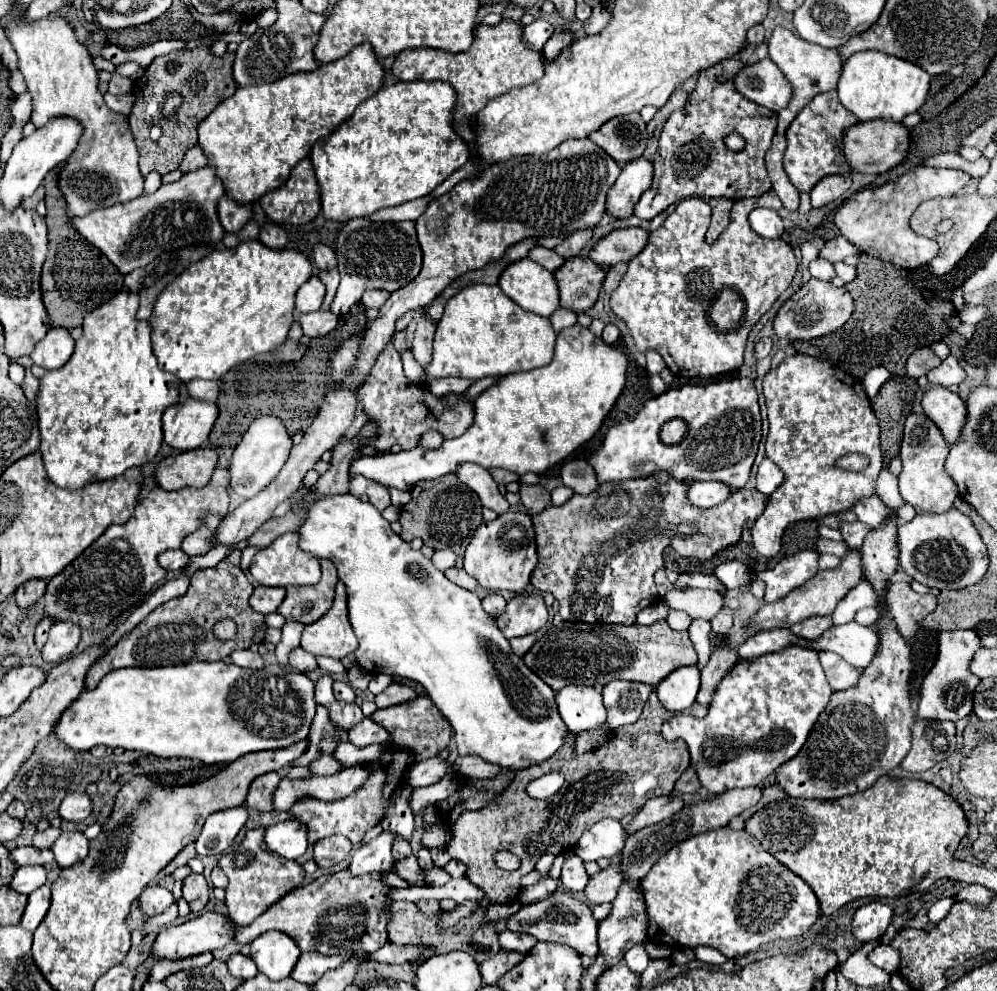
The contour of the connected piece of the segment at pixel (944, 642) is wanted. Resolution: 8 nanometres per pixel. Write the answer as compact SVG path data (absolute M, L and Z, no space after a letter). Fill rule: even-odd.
M954 630L954 632L940 632L938 644L938 660L934 662L932 670L926 674L920 690L920 704L916 710L916 718L922 720L950 720L958 722L972 712L972 696L974 688L978 686L980 678L974 674L970 676L968 664L974 652L980 648L980 638L974 630Z

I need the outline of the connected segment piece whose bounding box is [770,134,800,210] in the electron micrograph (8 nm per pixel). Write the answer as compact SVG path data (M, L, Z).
M776 134L772 138L772 148L770 148L770 180L772 180L772 190L782 200L782 206L788 210L796 210L800 204L800 194L792 186L792 182L788 180L782 168L784 148L786 148L786 138L782 134Z

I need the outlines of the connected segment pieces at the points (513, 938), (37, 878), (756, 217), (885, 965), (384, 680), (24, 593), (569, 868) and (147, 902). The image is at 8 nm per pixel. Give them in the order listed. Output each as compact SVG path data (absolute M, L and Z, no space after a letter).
M504 930L500 932L500 946L504 950L516 950L516 952L522 952L522 954L528 954L534 944L538 940L530 934L524 934L524 932L512 932L512 930Z
M20 866L10 882L10 886L20 894L30 894L42 884L46 884L46 868L44 866Z
M756 208L750 212L748 216L750 220L750 226L752 230L762 236L762 238L780 238L782 232L784 232L784 226L782 226L782 218L778 216L776 210L770 210L770 208Z
M878 944L878 946L868 954L868 960L870 960L874 966L878 966L878 968L890 972L890 974L894 974L894 972L898 970L898 958L900 958L900 954L898 954L892 946L886 946L886 944Z
M374 674L374 678L370 680L368 690L372 694L380 694L382 690L386 690L390 686L390 682L392 682L392 676L388 676L388 674Z
M30 580L14 592L14 598L22 610L28 610L44 596L44 592L46 592L46 580Z
M568 850L568 858L562 866L562 876L560 876L562 886L570 892L582 892L584 886L588 884L588 878L590 876L584 870L584 862L578 858L574 850Z
M148 886L140 894L140 908L142 908L142 912L146 916L162 914L172 902L174 902L172 892L166 890L166 888L162 888L162 886Z

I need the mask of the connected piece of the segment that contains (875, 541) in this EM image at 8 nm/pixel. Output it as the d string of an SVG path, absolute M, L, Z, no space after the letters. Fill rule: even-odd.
M896 514L886 522L886 526L880 526L878 530L872 530L862 546L862 568L866 578L874 582L874 588L878 594L886 594L888 578L896 572L898 556L896 556Z

